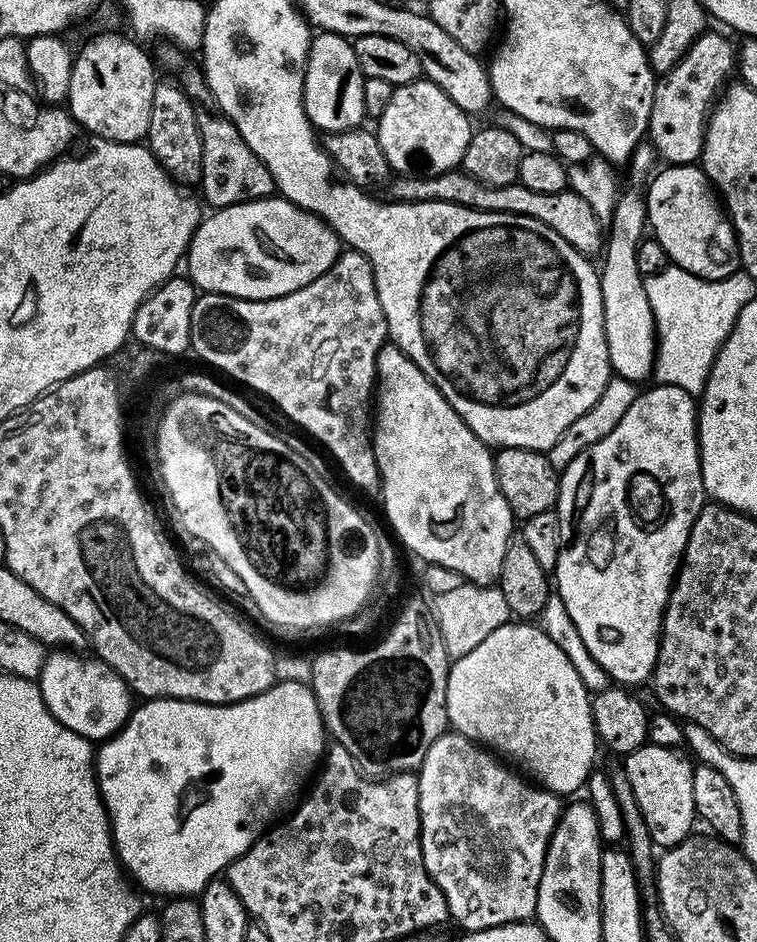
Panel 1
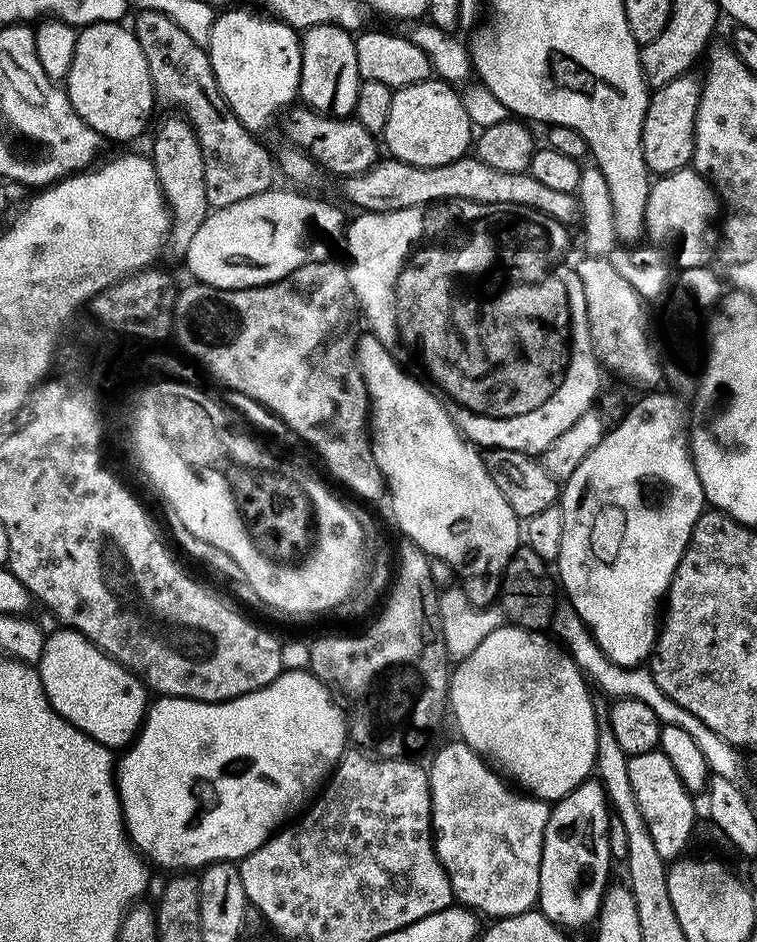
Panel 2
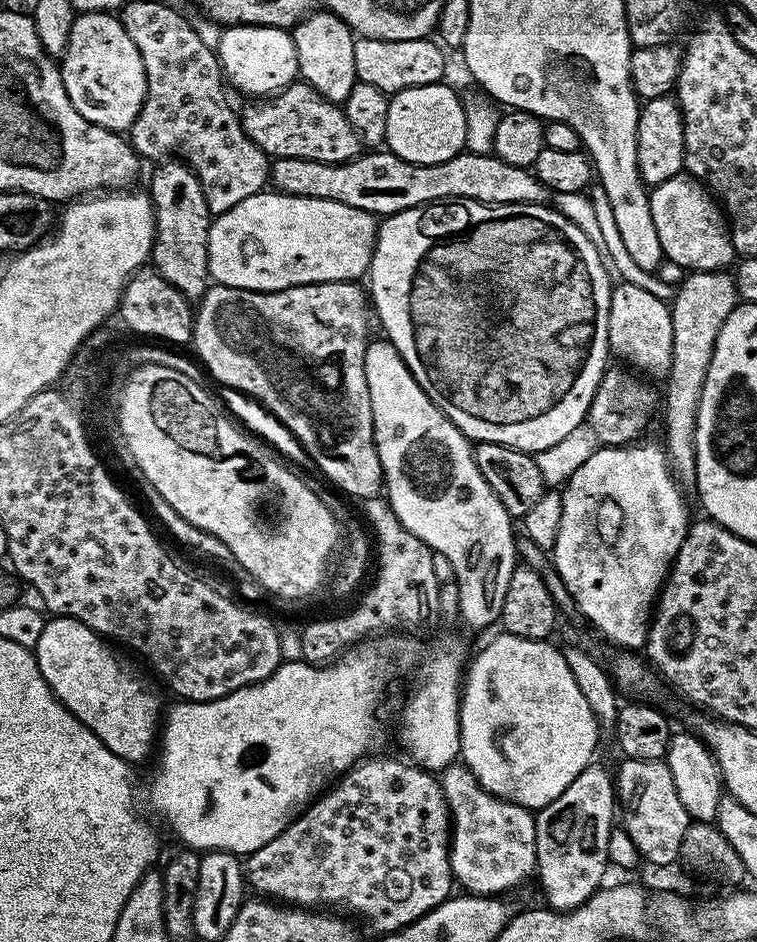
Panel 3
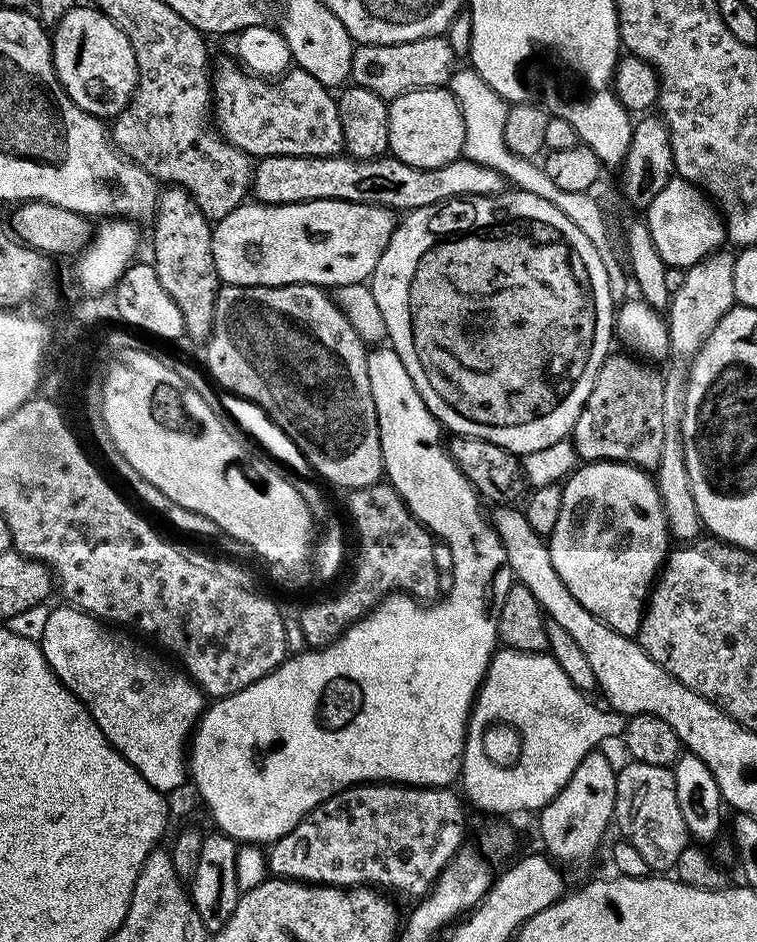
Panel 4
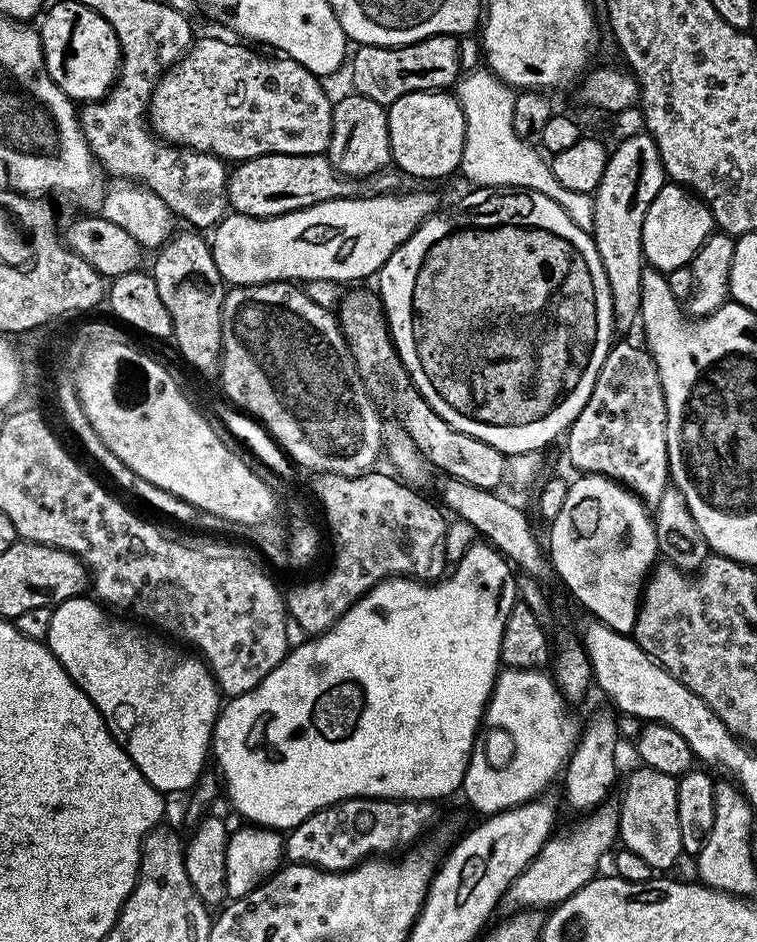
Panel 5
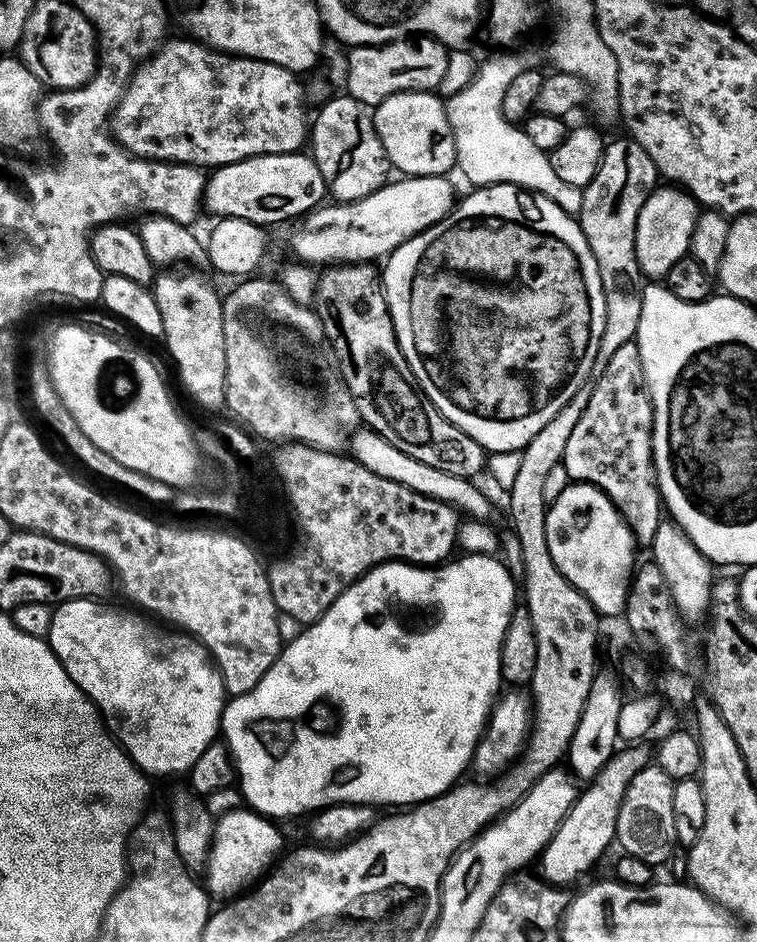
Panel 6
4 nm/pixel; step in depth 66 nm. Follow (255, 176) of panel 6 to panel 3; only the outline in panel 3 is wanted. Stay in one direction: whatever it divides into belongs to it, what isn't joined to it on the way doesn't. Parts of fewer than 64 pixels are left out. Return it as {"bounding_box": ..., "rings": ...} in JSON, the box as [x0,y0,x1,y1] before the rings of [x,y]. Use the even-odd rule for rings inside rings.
{"bounding_box":[270,150,550,218],"rings":[[[368,150],[357,156],[355,160],[347,160],[345,164],[310,162],[302,158],[279,158],[271,165],[270,180],[275,191],[284,192],[287,196],[305,196],[342,202],[351,208],[370,212],[377,218],[387,218],[402,210],[410,210],[423,204],[435,204],[454,199],[477,200],[483,204],[543,204],[550,196],[548,189],[529,169],[511,165],[493,154],[480,155],[467,150],[461,152],[459,156],[437,164],[411,164],[387,150]]]}

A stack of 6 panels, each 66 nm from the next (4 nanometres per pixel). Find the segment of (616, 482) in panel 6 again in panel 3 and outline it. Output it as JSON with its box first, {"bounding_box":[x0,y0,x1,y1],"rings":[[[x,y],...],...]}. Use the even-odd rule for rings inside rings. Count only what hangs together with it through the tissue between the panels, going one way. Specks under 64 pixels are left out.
{"bounding_box":[586,367,658,446],"rings":[[[609,367],[605,371],[588,407],[586,427],[592,431],[600,446],[628,446],[639,441],[643,437],[640,435],[647,430],[652,415],[655,412],[657,415],[658,412],[658,392],[648,385],[651,383],[627,367],[616,367],[620,368]]]}

